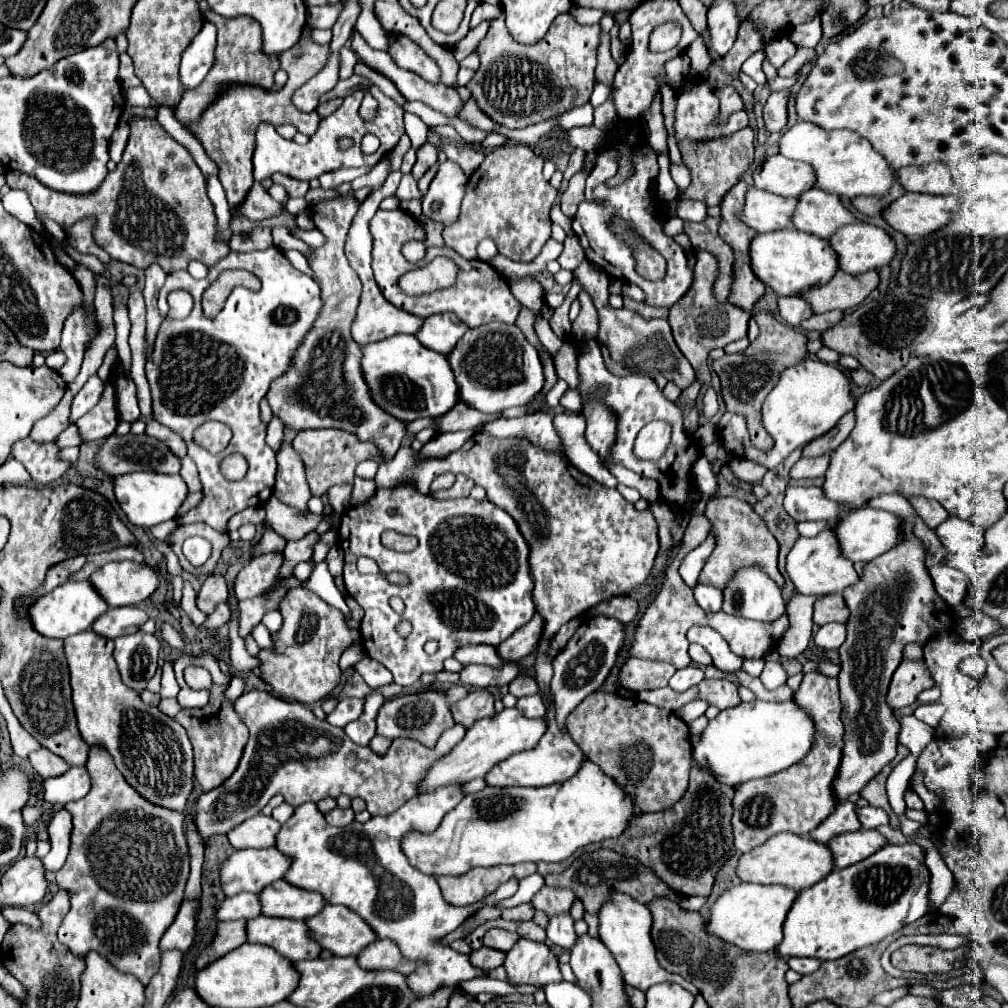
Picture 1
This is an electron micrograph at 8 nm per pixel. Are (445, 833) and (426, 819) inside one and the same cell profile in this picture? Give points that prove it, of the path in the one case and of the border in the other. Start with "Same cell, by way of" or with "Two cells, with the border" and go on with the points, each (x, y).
Two cells, with the border (404, 836), (412, 830), (432, 833), (441, 824), (443, 817), (456, 807)

